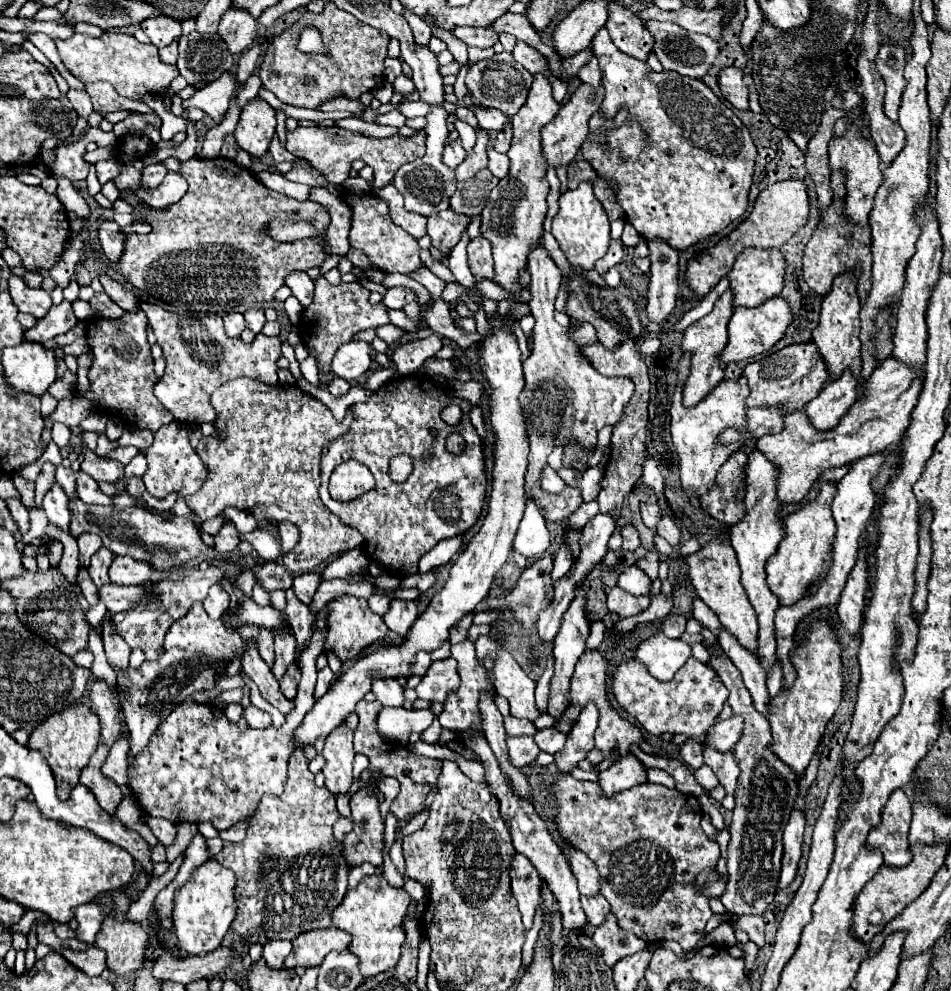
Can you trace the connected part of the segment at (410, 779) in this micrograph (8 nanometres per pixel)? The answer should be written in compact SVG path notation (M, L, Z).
M360 700L360 704L356 706L356 714L360 718L360 724L358 724L358 730L354 732L354 750L358 754L364 754L370 760L368 770L374 772L372 780L378 782L386 776L392 776L400 782L400 794L392 802L390 812L396 816L396 820L410 820L410 818L414 818L414 816L418 816L420 812L426 810L424 802L426 802L426 796L430 794L430 790L436 788L440 768L442 768L442 760L434 760L434 758L414 754L406 744L390 744L388 740L380 738L378 728L376 728L376 718L378 718L380 710L382 710L380 702Z

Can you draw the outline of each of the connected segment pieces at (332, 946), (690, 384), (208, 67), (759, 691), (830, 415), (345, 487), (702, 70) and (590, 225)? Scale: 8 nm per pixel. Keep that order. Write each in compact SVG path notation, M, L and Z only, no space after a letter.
M328 928L328 930L312 930L296 936L292 940L294 948L290 956L284 960L284 966L296 972L302 972L310 966L320 966L324 956L332 950L346 950L348 942L352 936L344 930L338 928Z
M726 290L718 298L718 302L714 304L714 310L708 316L700 318L698 322L694 322L692 326L688 326L686 332L684 332L682 350L684 352L692 352L692 368L690 368L690 376L688 376L686 384L684 384L684 406L698 404L702 400L700 396L708 394L716 384L720 384L724 380L724 366L720 364L718 356L722 354L722 350L728 344L726 326L728 326L728 320L732 318L732 312L734 312L732 298L734 298L734 292L732 290Z
M198 32L180 36L178 40L178 70L190 86L208 84L232 68L232 54L224 48L220 36L200 36Z
M724 628L718 636L718 644L720 644L720 648L724 648L724 654L740 670L740 674L744 678L744 684L752 694L754 708L764 718L768 718L770 696L768 696L768 688L766 688L766 670L762 668L760 660L756 656L752 656L746 648L740 648L740 644L736 644L736 640L732 640L732 636L728 636L728 632L724 632Z
M844 372L836 380L830 380L820 394L806 404L806 412L818 430L834 428L848 408L856 402L858 378L852 372Z
M348 460L348 462L340 464L332 472L330 484L328 484L330 496L338 502L354 500L372 488L374 488L374 478L372 478L370 470L356 460Z
M646 22L644 26L656 38L654 54L662 62L664 70L676 70L682 76L690 76L690 78L700 80L712 68L712 64L714 64L714 60L720 52L718 42L714 42L712 38L708 38L704 34L690 34L688 30L680 28L678 24L672 24L672 22Z
M582 182L576 190L572 192L562 192L560 194L560 210L552 220L552 236L560 244L562 252L566 254L568 262L572 266L592 270L596 260L600 260L610 246L610 222L608 216L604 214L600 202L596 200L592 192L592 184Z

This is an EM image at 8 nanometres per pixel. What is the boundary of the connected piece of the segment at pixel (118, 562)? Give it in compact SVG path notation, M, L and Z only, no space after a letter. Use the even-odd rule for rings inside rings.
M116 556L110 564L110 580L114 584L146 584L152 578L152 568L148 564L140 564L130 556Z

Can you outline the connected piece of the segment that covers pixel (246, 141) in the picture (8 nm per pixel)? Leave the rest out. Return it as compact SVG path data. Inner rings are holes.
M254 98L240 114L240 122L234 130L234 138L240 150L246 150L252 158L260 158L268 152L270 140L276 132L276 110L264 100Z

